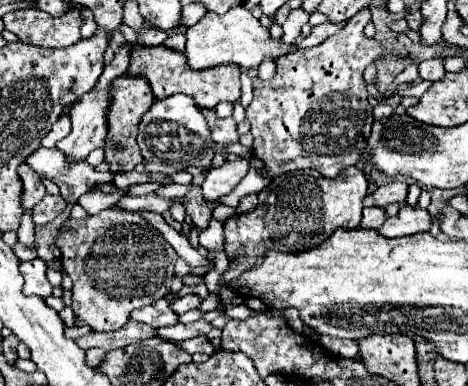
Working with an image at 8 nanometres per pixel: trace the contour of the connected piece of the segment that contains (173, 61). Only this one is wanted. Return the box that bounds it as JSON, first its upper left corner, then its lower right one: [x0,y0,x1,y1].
[125,45,241,109]

